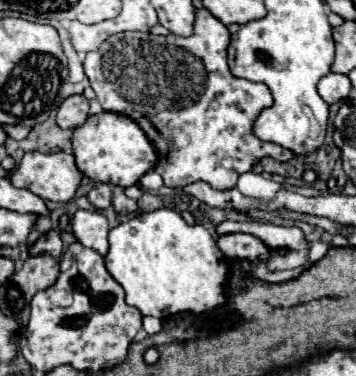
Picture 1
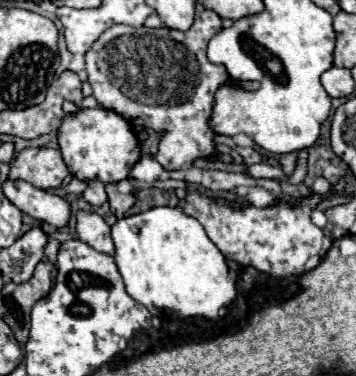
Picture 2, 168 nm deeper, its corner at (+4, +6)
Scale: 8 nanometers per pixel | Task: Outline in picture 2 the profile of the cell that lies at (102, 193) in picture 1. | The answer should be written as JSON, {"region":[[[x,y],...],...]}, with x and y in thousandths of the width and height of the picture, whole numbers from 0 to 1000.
{"region":[[[258,479],[258,484],[247,484],[247,500],[236,505],[236,532],[242,537],[253,537],[258,548],[281,548],[281,543],[292,543],[298,537],[298,505],[292,505],[292,484],[281,484],[281,479]]]}

